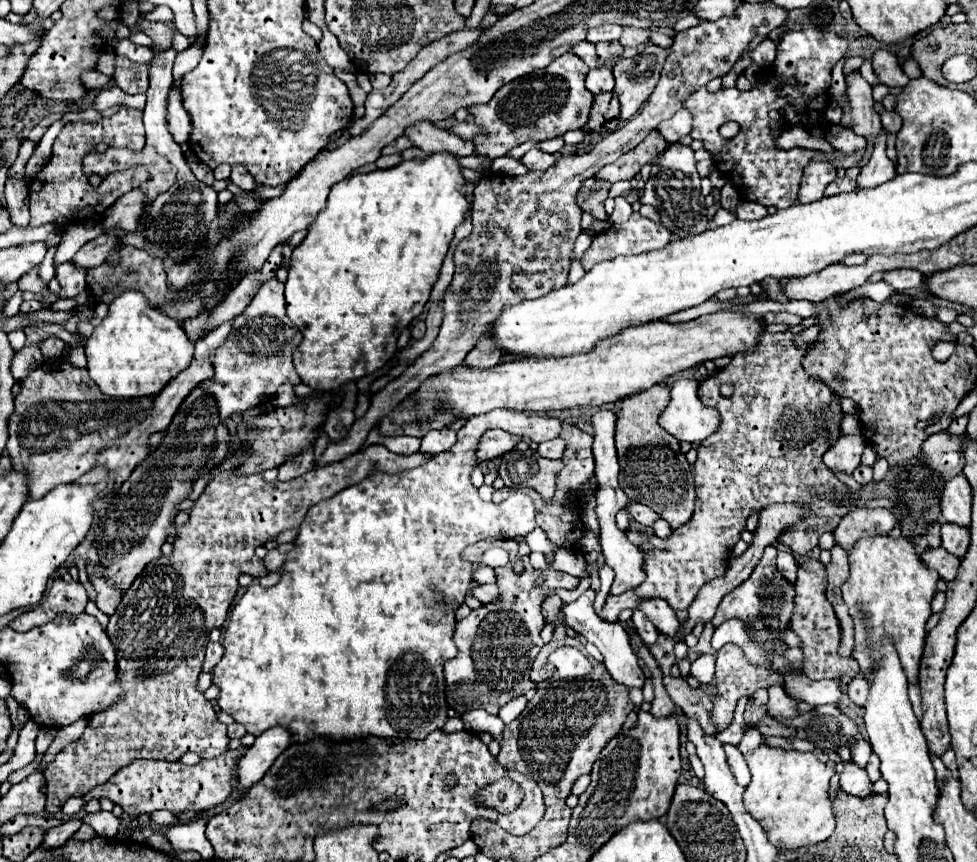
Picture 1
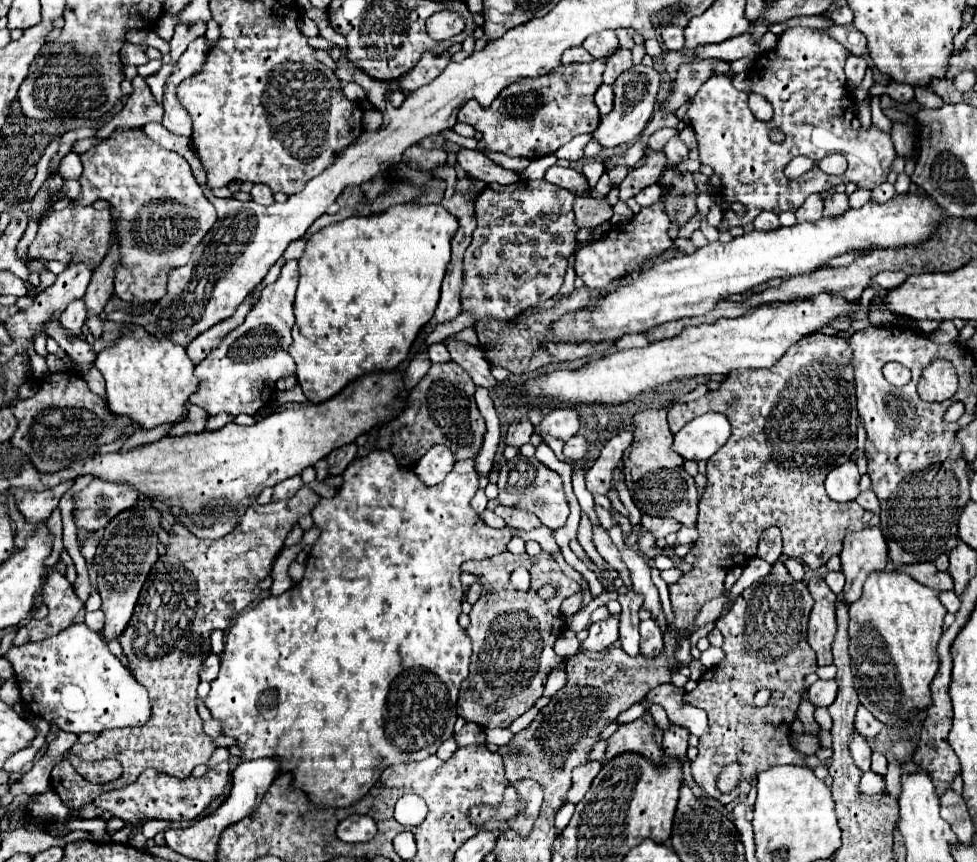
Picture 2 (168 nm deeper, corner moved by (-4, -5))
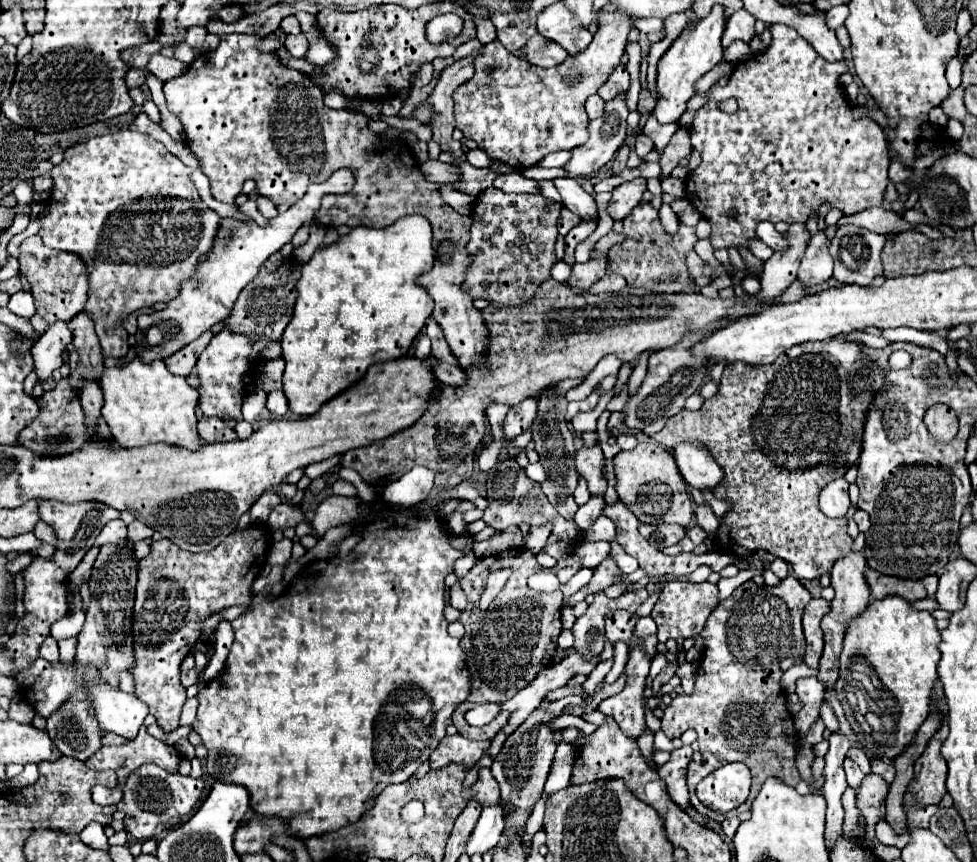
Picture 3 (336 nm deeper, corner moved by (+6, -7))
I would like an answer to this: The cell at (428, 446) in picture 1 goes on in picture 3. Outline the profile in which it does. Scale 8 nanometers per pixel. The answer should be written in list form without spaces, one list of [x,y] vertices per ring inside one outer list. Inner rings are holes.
[[[413,467],[399,481],[385,487],[383,499],[391,507],[399,507],[399,509],[419,505],[429,497],[429,493],[433,489],[433,479],[435,479],[435,473],[431,469]]]

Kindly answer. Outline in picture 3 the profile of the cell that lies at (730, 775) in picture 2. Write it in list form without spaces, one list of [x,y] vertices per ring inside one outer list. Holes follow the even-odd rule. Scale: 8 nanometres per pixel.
[[[729,763],[707,775],[697,785],[699,801],[717,813],[727,813],[737,809],[747,801],[751,789],[751,773],[743,763]]]

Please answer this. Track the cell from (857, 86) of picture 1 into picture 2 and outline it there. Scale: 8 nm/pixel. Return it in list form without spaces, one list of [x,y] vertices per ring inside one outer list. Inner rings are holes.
[[[849,55],[847,57],[847,63],[845,63],[845,75],[847,75],[847,83],[857,87],[861,85],[863,81],[863,75],[865,75],[865,69],[867,69],[867,61],[863,57],[855,57],[855,55]]]

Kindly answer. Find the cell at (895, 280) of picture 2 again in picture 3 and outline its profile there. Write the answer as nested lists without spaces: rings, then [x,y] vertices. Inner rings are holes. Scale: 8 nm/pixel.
[[[845,225],[839,227],[833,241],[831,241],[831,257],[835,261],[835,271],[833,271],[833,279],[839,283],[855,283],[855,285],[871,285],[871,281],[883,273],[883,265],[881,265],[881,251],[883,251],[883,243],[885,243],[885,235],[855,227],[855,225]]]

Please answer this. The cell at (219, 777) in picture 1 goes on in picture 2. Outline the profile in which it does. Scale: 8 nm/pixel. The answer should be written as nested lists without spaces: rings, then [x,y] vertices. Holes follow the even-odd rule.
[[[223,761],[217,767],[209,769],[203,777],[187,777],[177,779],[167,773],[145,769],[137,781],[121,787],[101,793],[93,805],[97,805],[103,811],[109,811],[111,815],[123,819],[125,823],[137,825],[147,819],[169,819],[169,821],[193,821],[197,819],[217,797],[223,795],[225,787],[229,783],[229,763]]]

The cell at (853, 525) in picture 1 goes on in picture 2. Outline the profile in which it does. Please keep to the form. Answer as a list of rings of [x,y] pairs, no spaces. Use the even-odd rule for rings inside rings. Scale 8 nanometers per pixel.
[[[867,525],[847,533],[841,551],[841,571],[845,573],[843,601],[853,603],[861,597],[863,583],[869,573],[883,571],[889,561],[889,549],[879,525]]]

